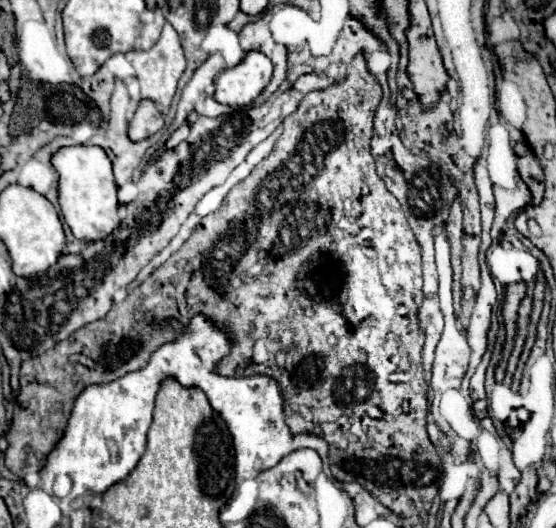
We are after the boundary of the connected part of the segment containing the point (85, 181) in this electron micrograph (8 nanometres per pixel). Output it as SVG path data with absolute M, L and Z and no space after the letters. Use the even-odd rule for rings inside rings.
M66 146L52 156L52 164L60 174L60 208L66 224L78 240L96 242L108 238L122 226L118 216L120 202L116 198L116 182L112 162L100 146Z

